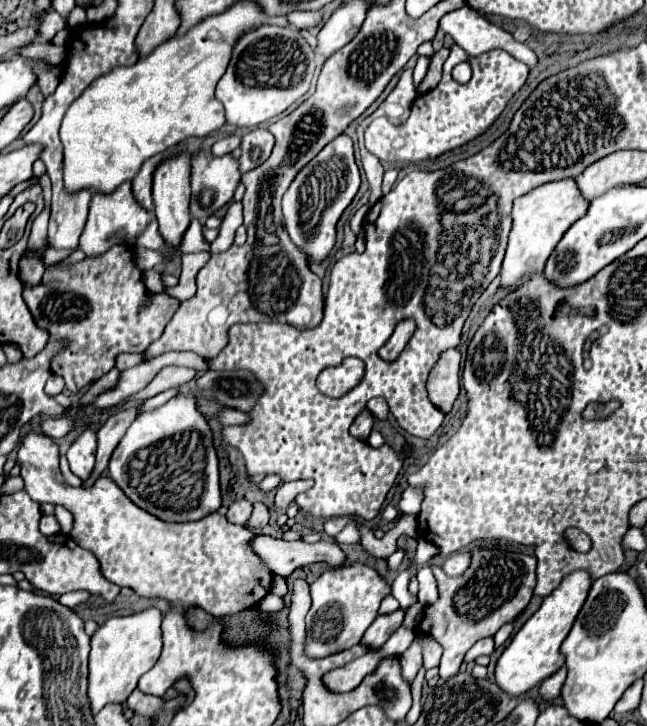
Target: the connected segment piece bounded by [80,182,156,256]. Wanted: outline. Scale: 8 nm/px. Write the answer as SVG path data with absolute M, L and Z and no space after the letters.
M126 182L126 186L116 188L110 196L104 194L94 194L92 204L90 204L90 214L88 214L88 222L86 228L80 236L80 250L86 256L98 256L104 254L106 250L110 250L112 246L118 244L126 244L126 246L134 246L138 236L146 230L146 226L156 220L154 212L146 212L132 196L130 190L130 182Z

